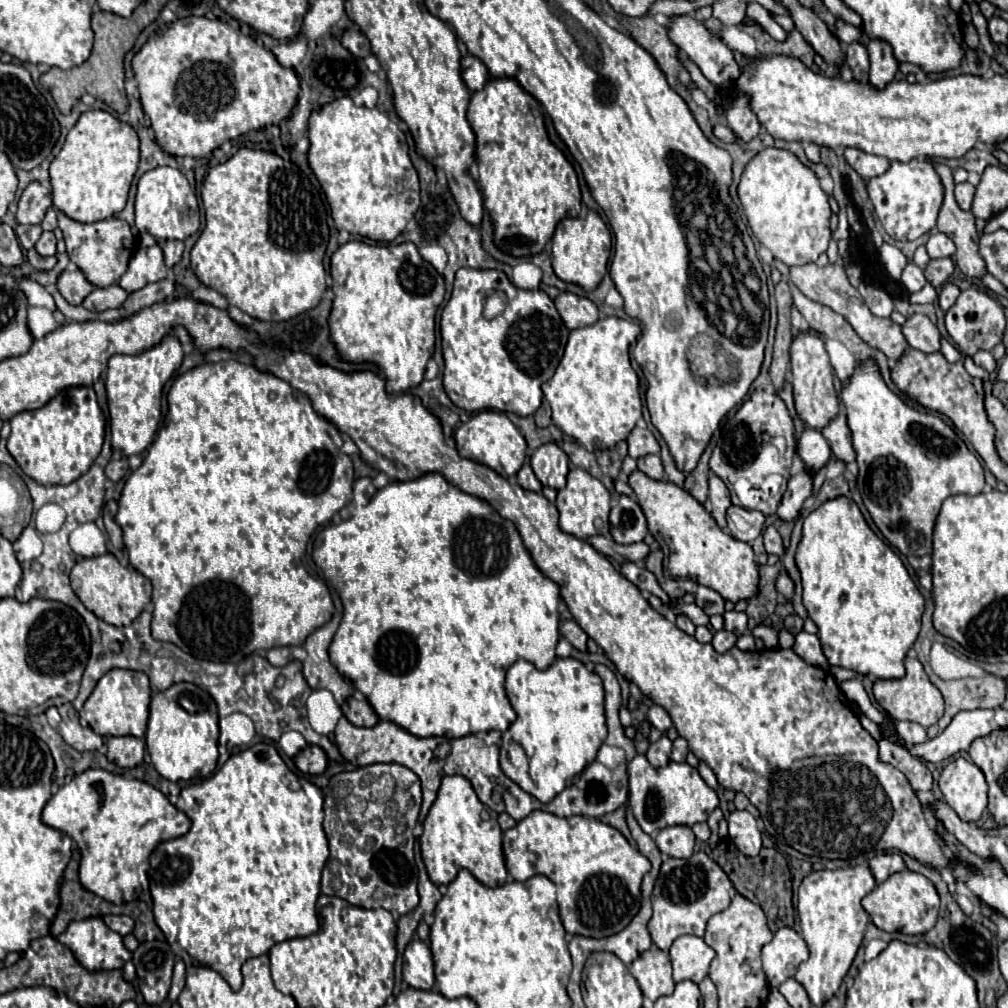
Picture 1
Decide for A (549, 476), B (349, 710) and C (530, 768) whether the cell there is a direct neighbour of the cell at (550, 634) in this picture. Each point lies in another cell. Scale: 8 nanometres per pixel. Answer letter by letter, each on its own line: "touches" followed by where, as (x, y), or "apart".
A: apart
B: touches (369, 704)
C: touches (505, 683)

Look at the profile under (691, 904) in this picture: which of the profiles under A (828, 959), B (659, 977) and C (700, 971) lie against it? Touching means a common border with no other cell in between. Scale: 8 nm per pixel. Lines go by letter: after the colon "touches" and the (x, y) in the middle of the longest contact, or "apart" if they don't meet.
A: apart
B: touches (661, 949)
C: touches (683, 935)

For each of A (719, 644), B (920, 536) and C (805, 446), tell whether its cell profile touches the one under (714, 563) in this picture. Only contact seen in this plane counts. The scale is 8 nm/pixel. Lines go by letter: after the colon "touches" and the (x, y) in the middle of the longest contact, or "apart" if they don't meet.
A: apart
B: apart
C: apart

